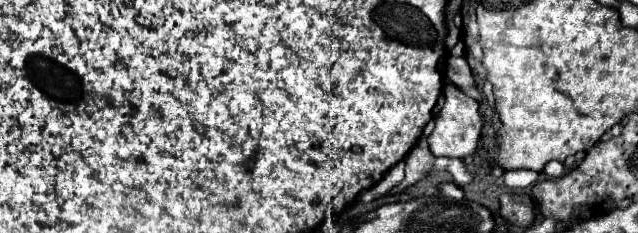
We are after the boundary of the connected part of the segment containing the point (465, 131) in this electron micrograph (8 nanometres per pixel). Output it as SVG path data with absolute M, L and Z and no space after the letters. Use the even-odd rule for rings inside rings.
M447 84L443 88L445 94L445 102L439 110L439 116L435 118L435 126L427 138L429 142L429 150L435 156L451 156L451 158L465 158L469 154L475 152L477 142L479 142L479 134L481 134L481 124L483 124L483 116L479 114L479 104L463 94L455 84Z

